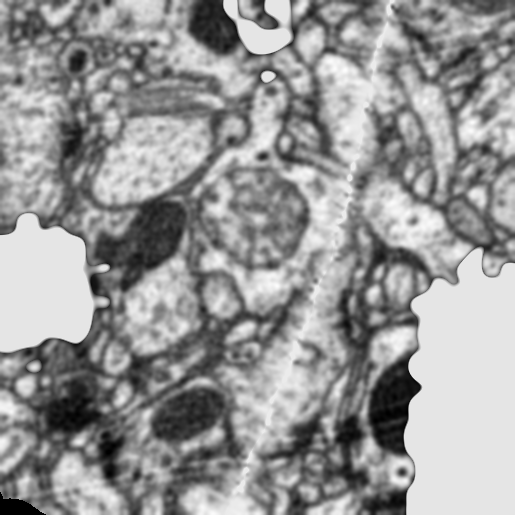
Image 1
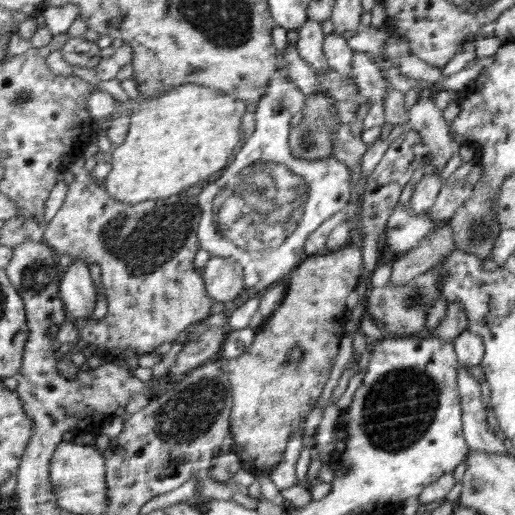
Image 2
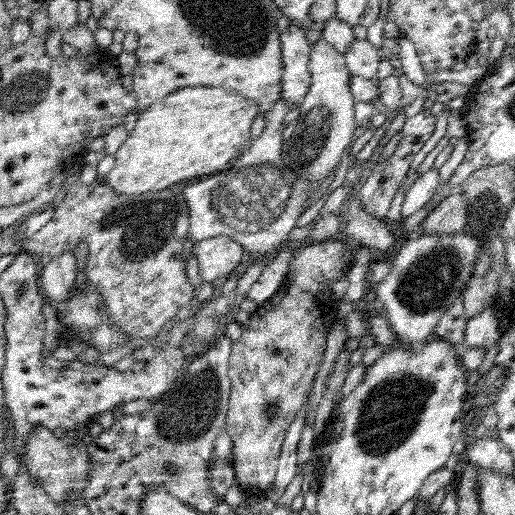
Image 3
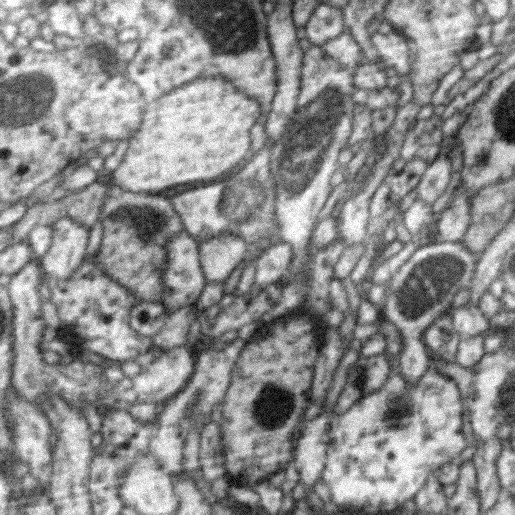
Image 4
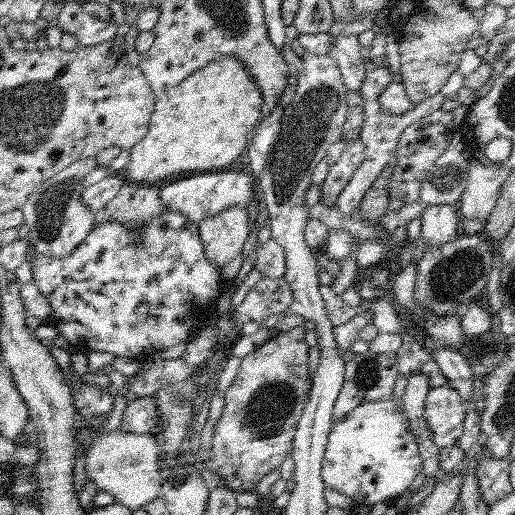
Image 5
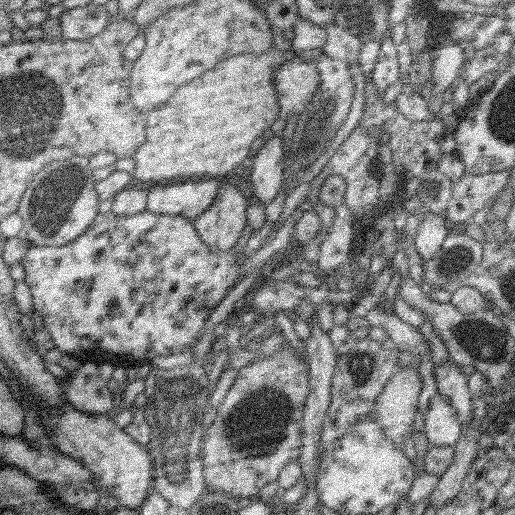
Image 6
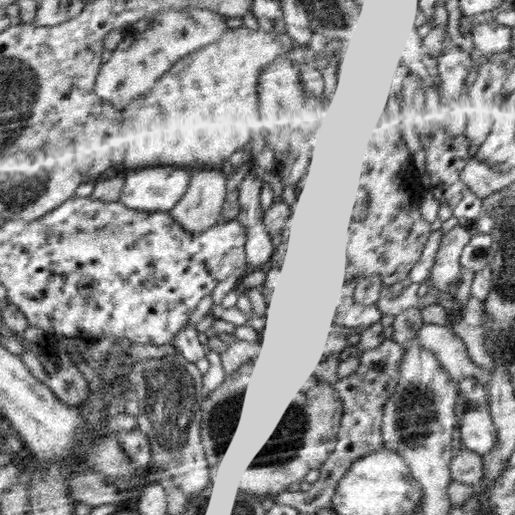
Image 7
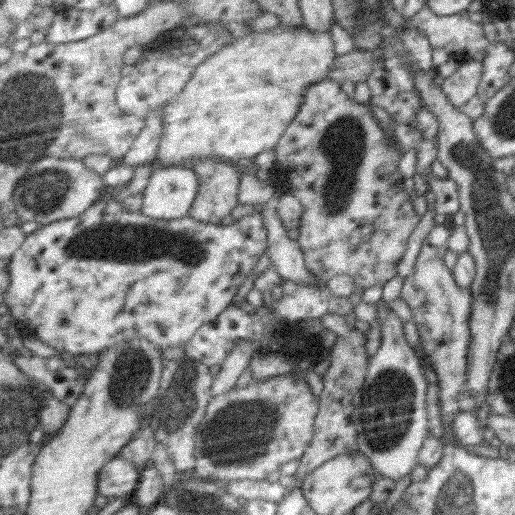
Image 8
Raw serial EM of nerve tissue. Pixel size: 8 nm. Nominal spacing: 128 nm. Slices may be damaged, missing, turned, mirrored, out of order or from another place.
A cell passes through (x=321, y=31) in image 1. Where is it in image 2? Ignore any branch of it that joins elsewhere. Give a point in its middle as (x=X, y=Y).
(x=310, y=46)

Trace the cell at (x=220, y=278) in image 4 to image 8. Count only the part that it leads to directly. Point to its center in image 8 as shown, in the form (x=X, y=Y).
(x=218, y=183)

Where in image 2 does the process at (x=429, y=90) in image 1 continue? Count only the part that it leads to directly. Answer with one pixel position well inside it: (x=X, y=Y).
(x=429, y=121)

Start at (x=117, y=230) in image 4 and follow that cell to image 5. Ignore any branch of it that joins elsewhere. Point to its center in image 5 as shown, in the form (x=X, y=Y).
(x=136, y=206)

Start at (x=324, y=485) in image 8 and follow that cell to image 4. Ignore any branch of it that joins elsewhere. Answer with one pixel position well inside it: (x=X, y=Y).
(x=380, y=453)

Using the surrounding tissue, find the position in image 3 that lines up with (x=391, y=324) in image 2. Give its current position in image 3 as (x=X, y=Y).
(x=395, y=317)

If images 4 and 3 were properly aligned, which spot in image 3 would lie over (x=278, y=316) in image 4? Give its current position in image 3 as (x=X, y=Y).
(x=272, y=302)

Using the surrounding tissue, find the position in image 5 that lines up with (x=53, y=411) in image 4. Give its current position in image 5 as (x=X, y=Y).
(x=44, y=401)

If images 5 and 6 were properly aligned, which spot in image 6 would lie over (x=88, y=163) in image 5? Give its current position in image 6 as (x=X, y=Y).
(x=86, y=160)

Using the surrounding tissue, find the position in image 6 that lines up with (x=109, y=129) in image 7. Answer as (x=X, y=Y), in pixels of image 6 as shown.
(x=138, y=135)

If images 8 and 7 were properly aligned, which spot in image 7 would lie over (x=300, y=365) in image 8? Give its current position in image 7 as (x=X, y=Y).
(x=322, y=377)

